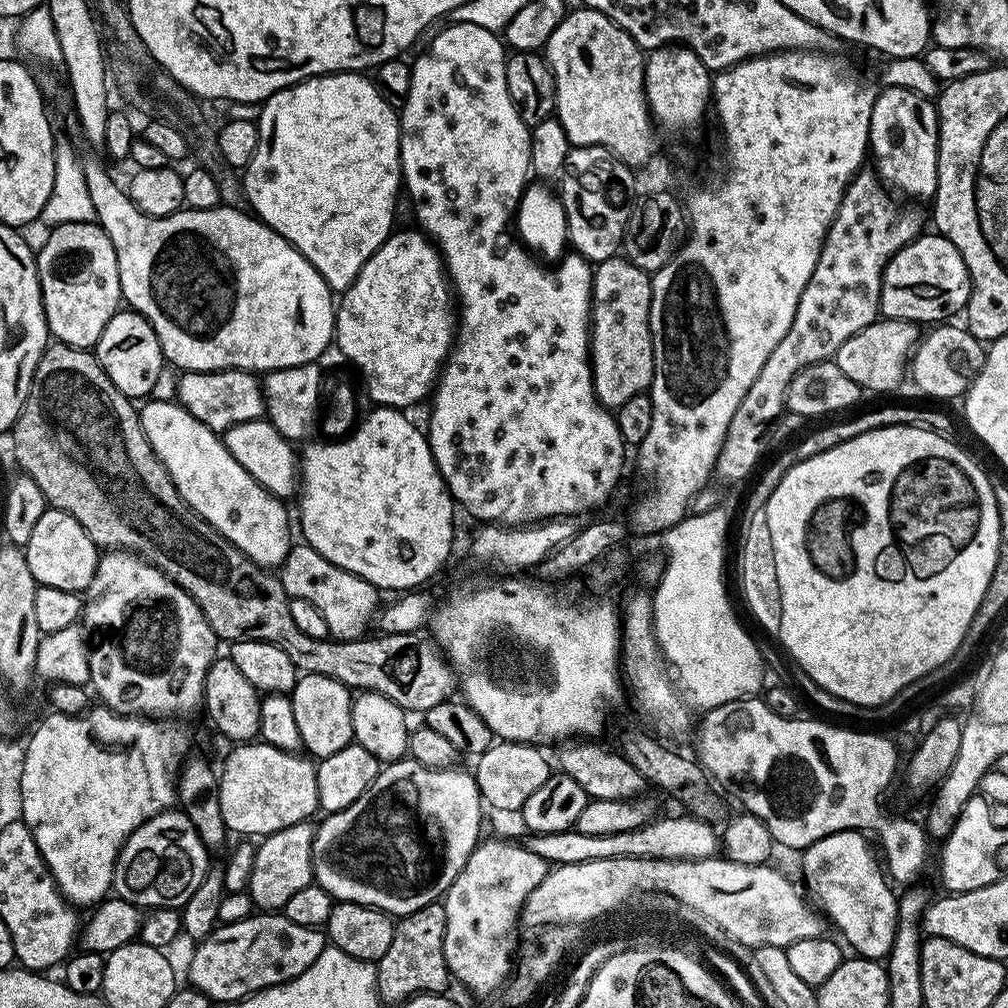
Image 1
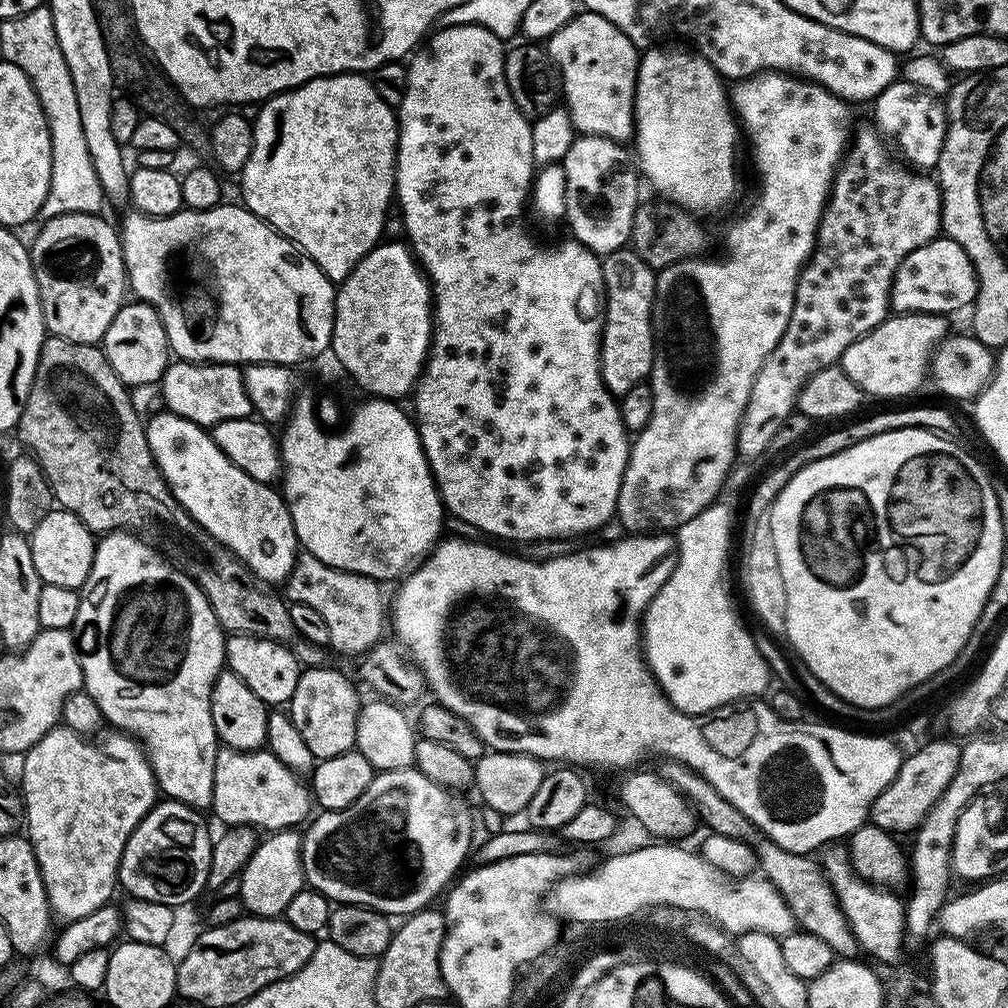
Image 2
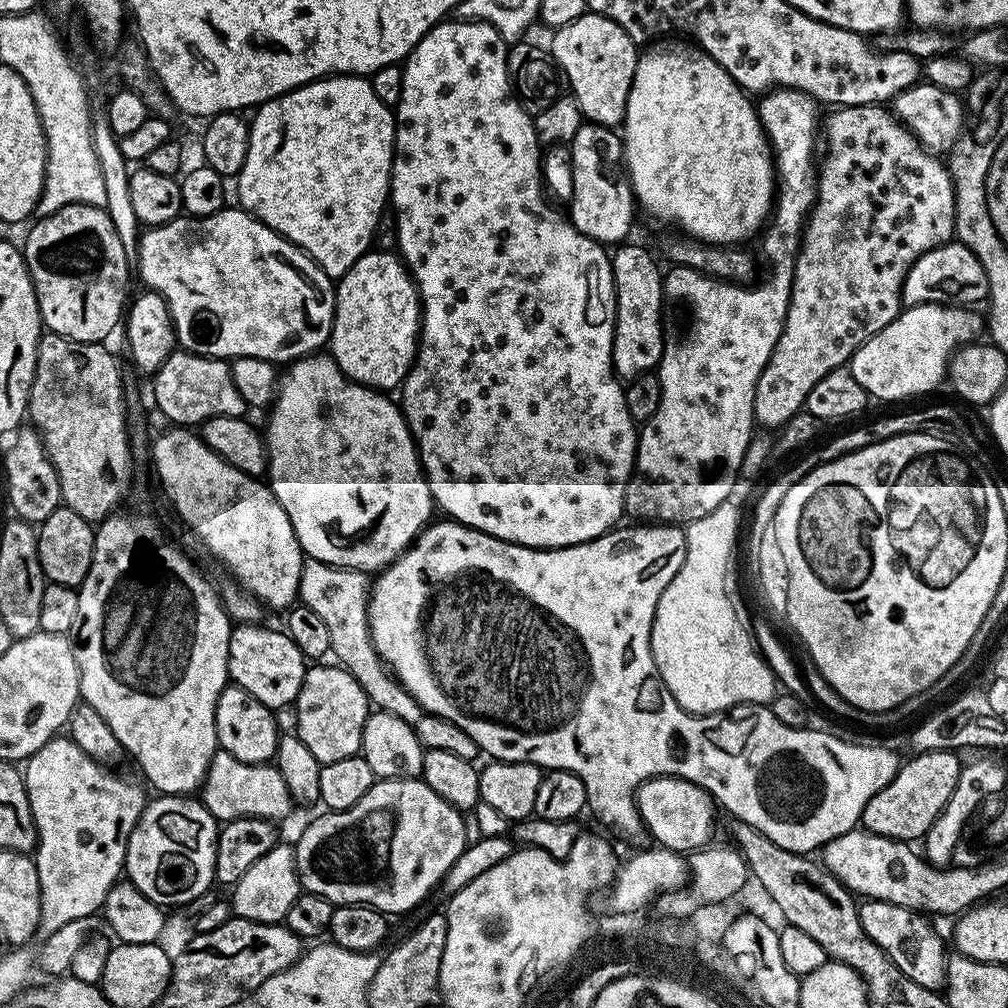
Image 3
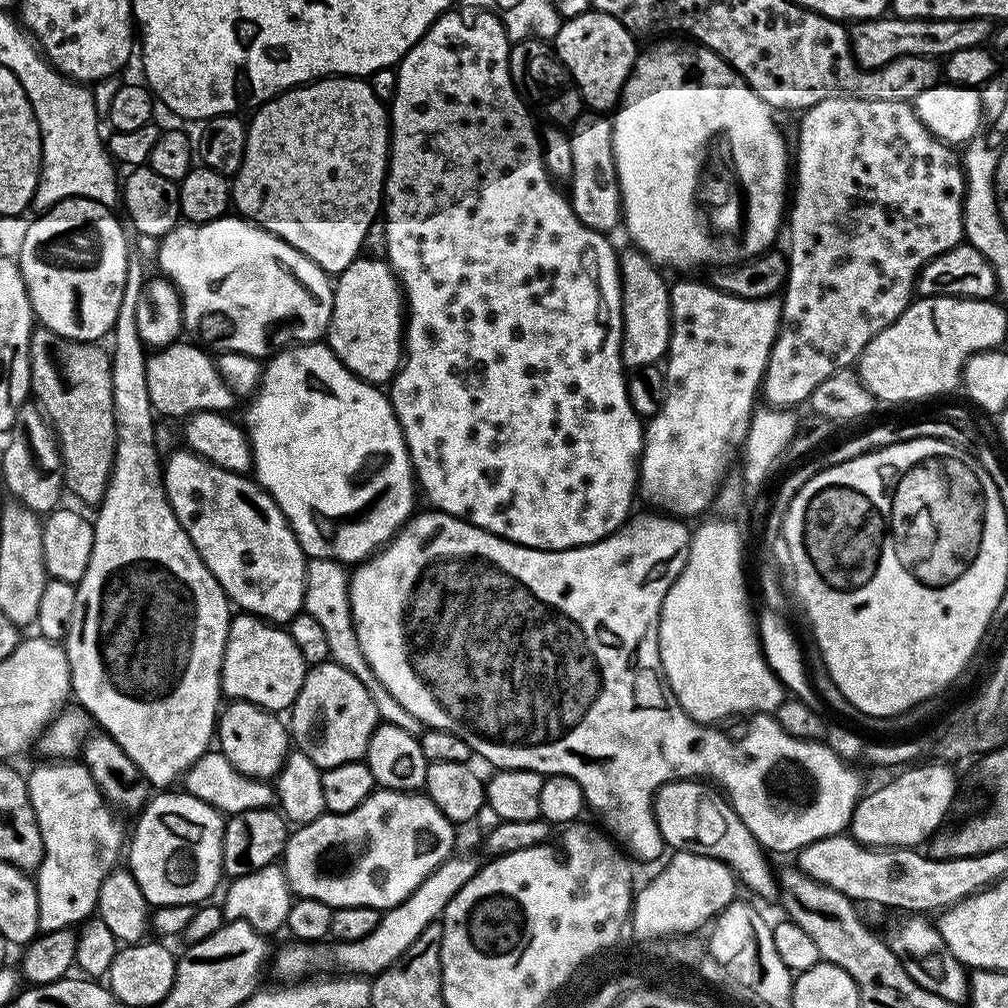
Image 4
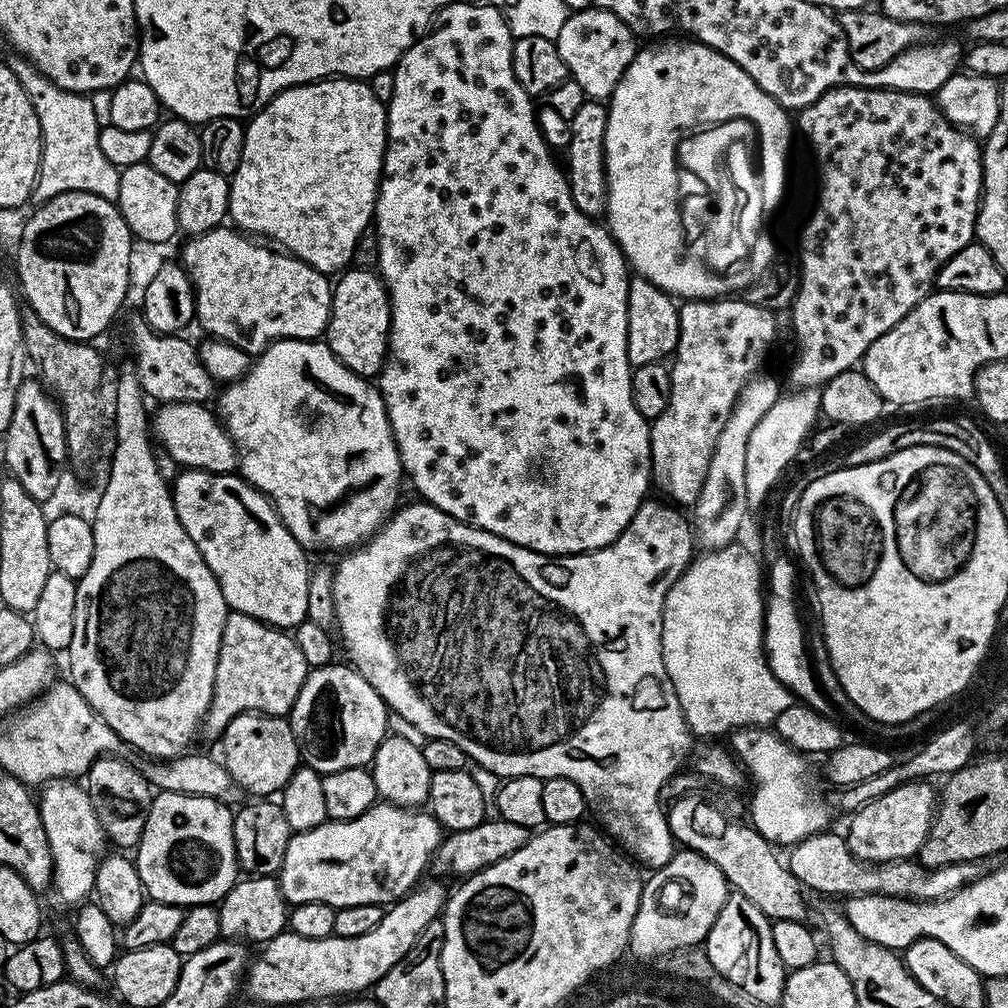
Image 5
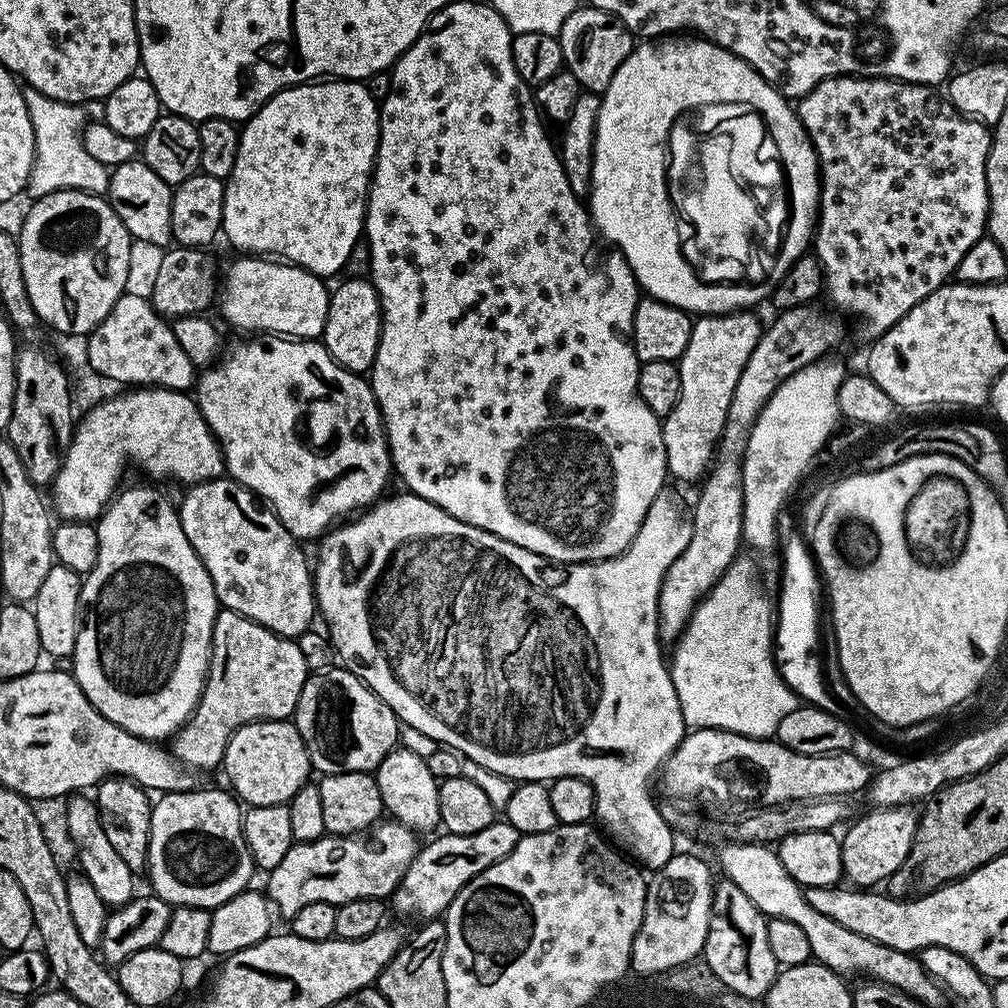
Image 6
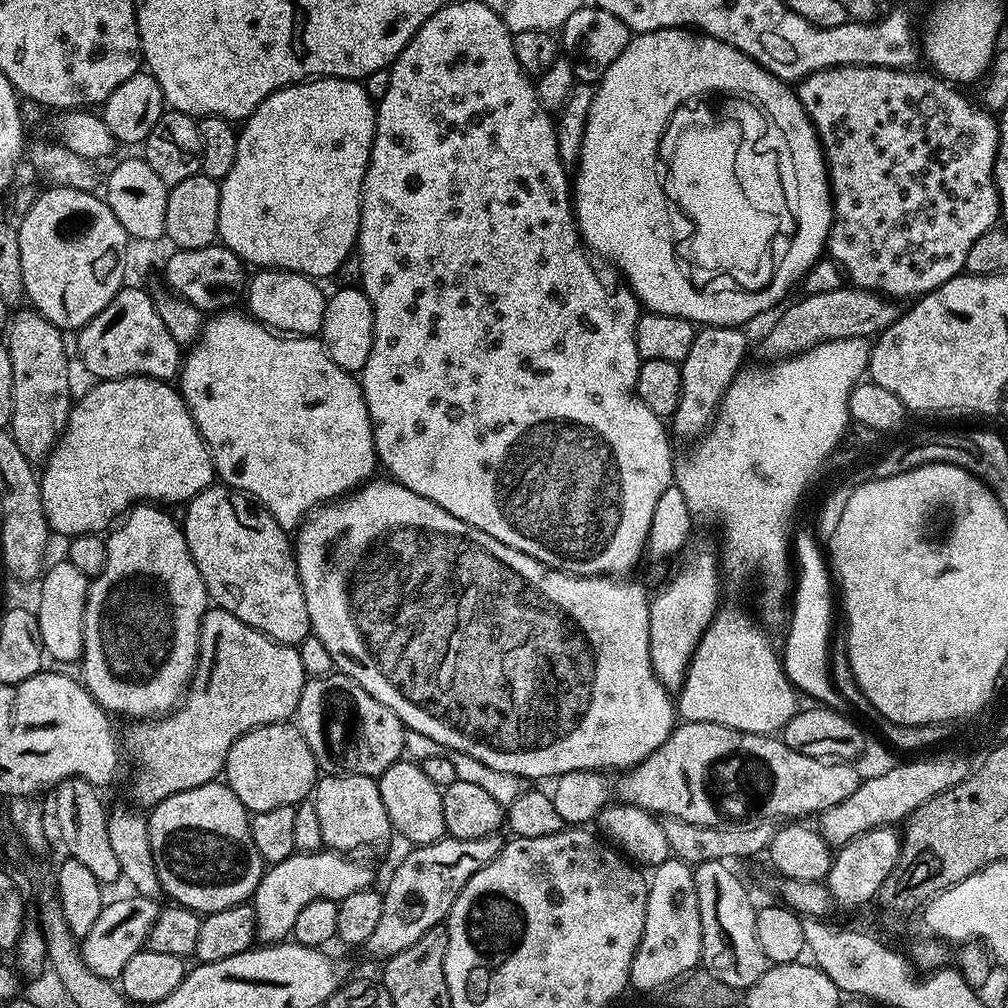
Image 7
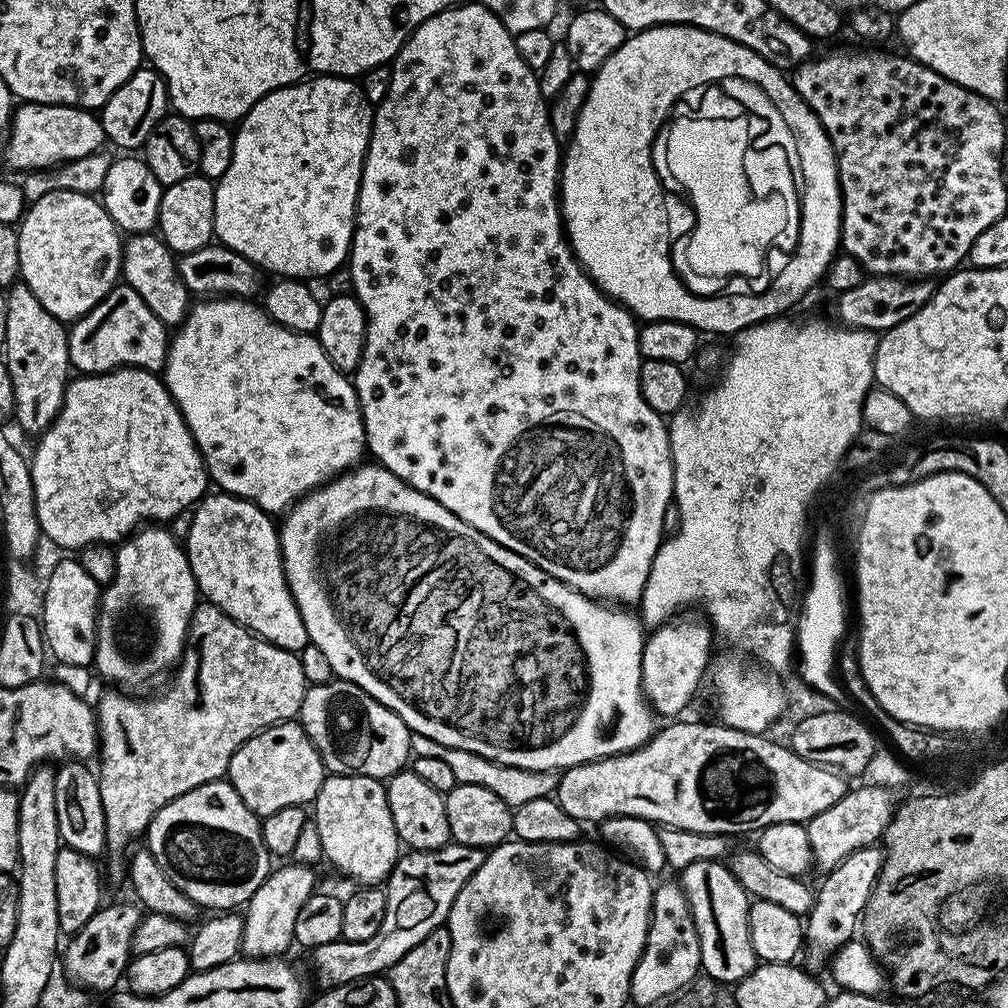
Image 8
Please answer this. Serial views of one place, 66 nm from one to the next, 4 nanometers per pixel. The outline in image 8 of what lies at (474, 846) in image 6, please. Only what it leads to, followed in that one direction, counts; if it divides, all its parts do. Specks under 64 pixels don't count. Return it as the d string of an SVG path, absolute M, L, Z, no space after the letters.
M455 842L429 852L405 851L386 881L388 905L378 934L374 934L374 938L366 938L366 942L349 942L341 938L311 949L312 972L320 983L319 987L336 988L340 984L364 980L367 976L378 976L391 970L406 950L414 950L414 946L418 946L430 930L441 927L447 921L462 886L466 886L478 866L482 866L485 855L483 848Z

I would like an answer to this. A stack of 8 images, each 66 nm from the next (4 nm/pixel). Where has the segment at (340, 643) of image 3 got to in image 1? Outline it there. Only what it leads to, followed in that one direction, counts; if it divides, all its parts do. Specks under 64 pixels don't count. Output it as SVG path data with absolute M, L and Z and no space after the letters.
M303 542L292 546L278 575L283 584L283 593L289 599L310 602L322 614L326 619L328 633L333 639L359 640L365 635L365 628L371 616L373 619L379 605L380 592L372 583L334 566Z

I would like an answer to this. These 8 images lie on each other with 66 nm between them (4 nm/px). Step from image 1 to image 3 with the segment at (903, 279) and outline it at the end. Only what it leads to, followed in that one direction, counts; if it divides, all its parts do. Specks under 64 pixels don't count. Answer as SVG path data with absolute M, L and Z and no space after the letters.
M949 242L931 248L922 254L910 266L900 291L901 301L905 305L913 304L947 304L949 306L976 306L976 303L987 301L988 279L982 262L959 242Z

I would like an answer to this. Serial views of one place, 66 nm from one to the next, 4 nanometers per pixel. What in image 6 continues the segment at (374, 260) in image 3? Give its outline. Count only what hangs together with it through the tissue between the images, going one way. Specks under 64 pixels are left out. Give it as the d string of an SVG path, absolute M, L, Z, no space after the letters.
M341 279L341 284L337 288L331 289L328 298L328 313L326 314L326 326L322 343L326 351L340 363L348 372L364 374L371 369L378 342L380 341L380 296L376 292L371 279Z

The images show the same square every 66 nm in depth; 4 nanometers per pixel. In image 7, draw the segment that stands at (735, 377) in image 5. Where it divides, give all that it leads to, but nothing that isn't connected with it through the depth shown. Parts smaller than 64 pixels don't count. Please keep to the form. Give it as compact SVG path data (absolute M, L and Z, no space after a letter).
M704 326L690 346L690 354L680 364L682 370L682 398L678 410L670 417L670 432L673 437L681 436L687 442L695 441L708 431L716 418L720 401L732 385L732 379L741 371L744 355L748 352L748 340L739 327L714 328Z

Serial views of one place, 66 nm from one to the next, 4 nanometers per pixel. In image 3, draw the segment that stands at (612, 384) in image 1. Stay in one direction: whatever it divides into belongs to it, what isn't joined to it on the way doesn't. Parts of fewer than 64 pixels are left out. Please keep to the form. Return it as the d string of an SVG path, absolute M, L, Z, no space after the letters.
M621 243L610 256L612 281L616 291L612 366L624 382L633 380L643 372L653 371L659 365L664 349L664 276L656 265L655 255L652 257L640 244L628 243Z

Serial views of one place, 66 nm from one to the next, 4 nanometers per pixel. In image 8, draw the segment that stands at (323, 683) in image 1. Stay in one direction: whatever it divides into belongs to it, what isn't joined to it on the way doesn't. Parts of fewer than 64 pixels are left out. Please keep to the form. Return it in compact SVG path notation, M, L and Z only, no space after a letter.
M334 678L329 684L311 685L302 698L298 720L303 724L304 733L318 750L329 773L338 776L369 776L384 782L409 763L412 732L404 725L402 718L397 712L391 712L385 704L366 694L366 690L354 686L348 680Z

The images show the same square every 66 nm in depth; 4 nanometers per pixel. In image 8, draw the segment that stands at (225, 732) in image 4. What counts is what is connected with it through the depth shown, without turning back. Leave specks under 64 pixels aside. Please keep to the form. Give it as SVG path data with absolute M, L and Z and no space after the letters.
M299 722L271 724L254 734L230 758L226 779L238 798L258 817L286 810L286 806L308 806L315 801L324 781L326 769L318 750L304 733Z

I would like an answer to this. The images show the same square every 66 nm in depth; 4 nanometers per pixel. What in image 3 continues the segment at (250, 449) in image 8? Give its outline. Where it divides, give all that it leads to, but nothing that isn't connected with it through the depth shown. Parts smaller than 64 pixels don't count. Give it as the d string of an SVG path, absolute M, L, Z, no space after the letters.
M328 354L301 356L299 360L291 361L279 377L274 403L268 412L272 412L268 416L268 429L263 429L262 432L264 447L267 449L266 480L278 498L282 510L286 510L290 518L290 526L294 526L294 534L298 538L300 549L307 558L317 559L318 562L332 564L338 568L350 568L365 574L376 574L387 568L389 564L393 564L416 541L416 537L428 527L433 519L432 491L424 476L424 470L420 467L420 453L416 450L416 441L412 439L412 431L404 420L403 411L393 401L392 405L384 396L387 395L383 391L357 384L355 380L349 380Z

